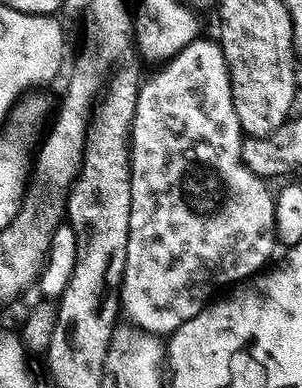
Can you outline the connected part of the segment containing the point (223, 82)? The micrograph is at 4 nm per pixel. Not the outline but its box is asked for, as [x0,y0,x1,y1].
[119,37,275,337]

